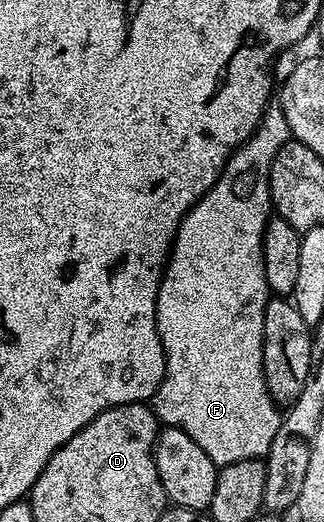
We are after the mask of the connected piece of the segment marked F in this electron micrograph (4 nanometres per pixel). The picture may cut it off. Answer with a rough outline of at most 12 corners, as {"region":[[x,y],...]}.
{"region":[[277,106],[183,217],[159,283],[160,425],[266,457],[263,232]]}

